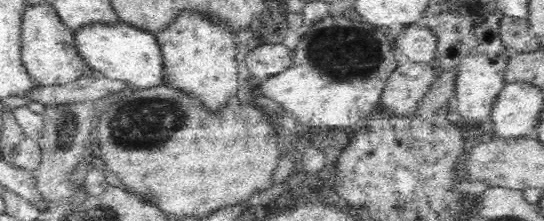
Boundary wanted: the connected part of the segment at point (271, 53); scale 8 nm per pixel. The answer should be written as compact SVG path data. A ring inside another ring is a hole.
M284 43L265 44L250 50L245 57L245 65L258 77L272 77L288 71L296 61L296 52Z

